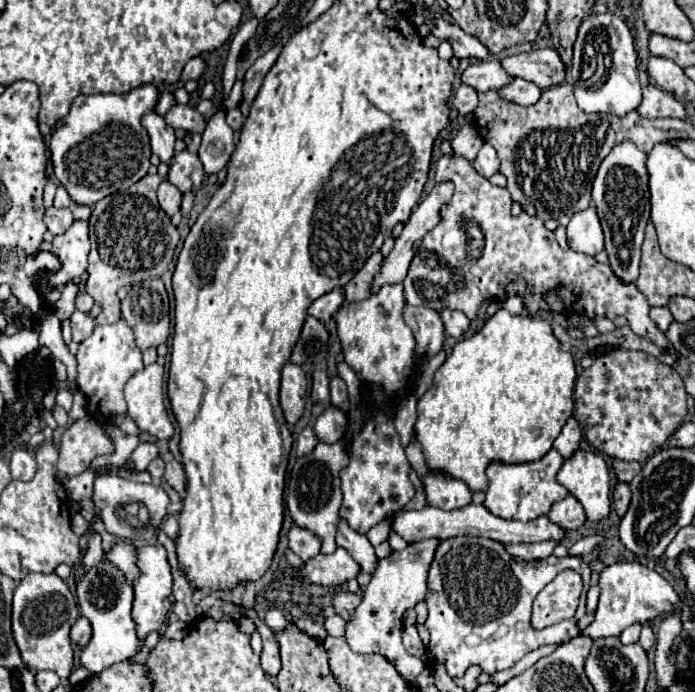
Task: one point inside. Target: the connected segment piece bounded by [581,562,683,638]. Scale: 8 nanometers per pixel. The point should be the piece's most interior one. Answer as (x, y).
(630, 593)

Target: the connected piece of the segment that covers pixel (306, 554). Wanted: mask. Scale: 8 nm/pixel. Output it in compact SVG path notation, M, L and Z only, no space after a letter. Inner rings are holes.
M293 526L289 532L289 548L301 558L301 560L309 560L313 556L319 554L321 548L321 540L311 534L309 530L303 530L299 526Z

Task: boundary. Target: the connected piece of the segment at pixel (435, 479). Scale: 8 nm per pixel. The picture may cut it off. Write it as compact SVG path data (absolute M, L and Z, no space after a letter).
M429 472L425 476L425 492L427 492L427 504L441 508L441 510L455 510L471 504L471 490L465 482L449 478L445 474Z

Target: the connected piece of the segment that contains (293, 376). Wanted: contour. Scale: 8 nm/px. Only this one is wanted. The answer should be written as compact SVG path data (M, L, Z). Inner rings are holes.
M287 362L281 372L281 408L285 412L285 420L293 426L305 408L307 396L307 376L301 366Z

